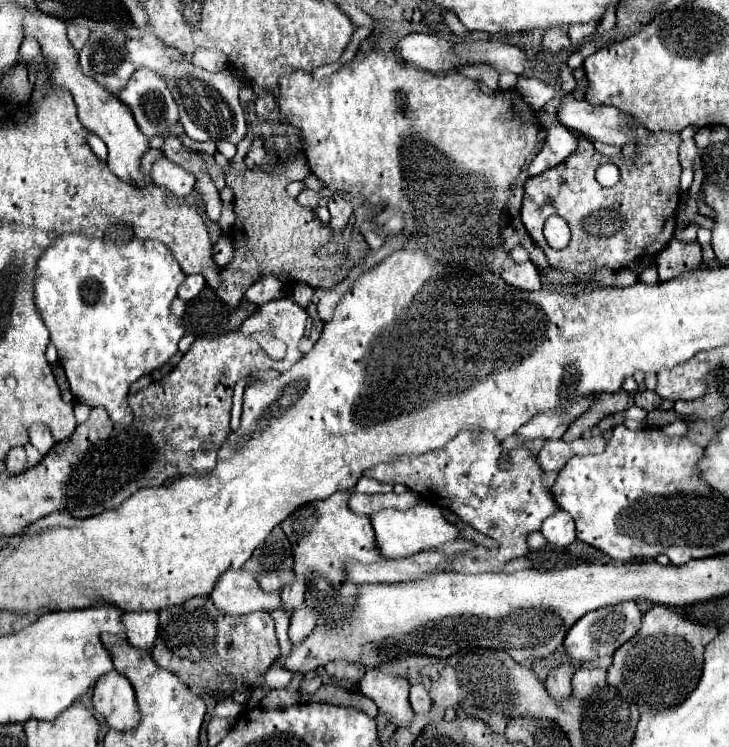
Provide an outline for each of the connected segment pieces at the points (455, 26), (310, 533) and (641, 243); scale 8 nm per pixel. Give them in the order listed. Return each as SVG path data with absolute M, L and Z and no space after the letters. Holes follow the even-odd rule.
M443 11L443 19L445 19L447 27L451 29L451 33L455 33L455 35L465 35L465 33L467 33L467 29L461 25L461 21L459 21L459 19L457 19L453 13Z
M337 491L327 501L313 501L311 507L313 509L297 509L297 511L293 511L281 523L281 529L285 531L285 535L293 543L295 573L303 575L307 579L305 603L319 611L319 621L317 623L335 623L337 619L341 619L337 615L345 615L353 607L355 595L357 595L357 589L359 589L359 585L347 583L347 579L343 579L343 563L347 563L347 559L355 559L355 561L361 561L361 563L371 563L371 561L379 561L381 555L379 555L377 547L375 547L375 533L373 533L373 527L369 523L369 517L353 513L349 509L349 493L347 491Z
M657 133L653 139L663 139L653 143L653 157L643 165L629 165L623 161L619 165L621 181L611 189L603 189L595 181L595 171L607 161L607 157L597 153L587 137L579 139L575 153L561 165L527 179L521 219L533 241L545 251L553 269L571 271L579 277L585 275L585 279L591 279L595 269L625 269L629 261L653 257L669 243L675 231L675 209L679 203L681 165L677 159L677 147L681 139L679 133ZM551 215L559 215L569 223L571 245L563 251L553 251L543 239L543 223Z

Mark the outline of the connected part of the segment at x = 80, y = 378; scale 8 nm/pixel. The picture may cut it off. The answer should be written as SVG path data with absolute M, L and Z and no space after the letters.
M65 233L55 239L41 255L35 269L35 305L51 333L51 343L57 347L59 363L65 369L71 393L77 403L103 407L111 421L129 425L133 411L127 403L129 387L143 375L161 369L177 353L177 345L185 335L185 325L171 313L171 303L177 297L177 287L183 283L181 271L173 253L153 239L131 239L115 243L105 237L87 237L81 233Z

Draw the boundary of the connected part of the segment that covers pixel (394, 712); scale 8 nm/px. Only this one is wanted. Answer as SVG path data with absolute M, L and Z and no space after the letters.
M367 669L365 677L359 681L359 691L373 699L375 705L391 717L395 725L405 725L411 717L411 705L409 705L409 681L401 675L387 675L379 669Z

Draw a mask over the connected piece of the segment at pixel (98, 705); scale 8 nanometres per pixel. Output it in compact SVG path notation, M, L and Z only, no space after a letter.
M109 671L99 677L93 689L95 711L105 717L107 725L117 731L127 731L135 727L139 719L135 691L125 675L119 671Z

